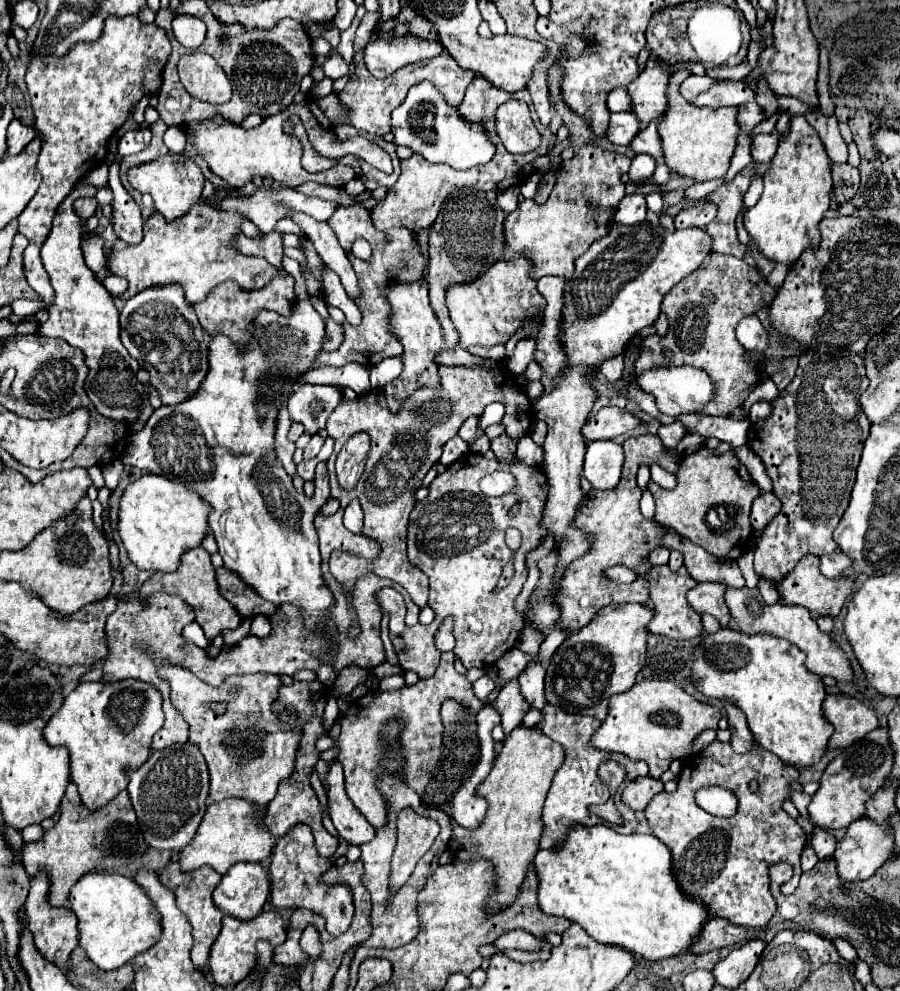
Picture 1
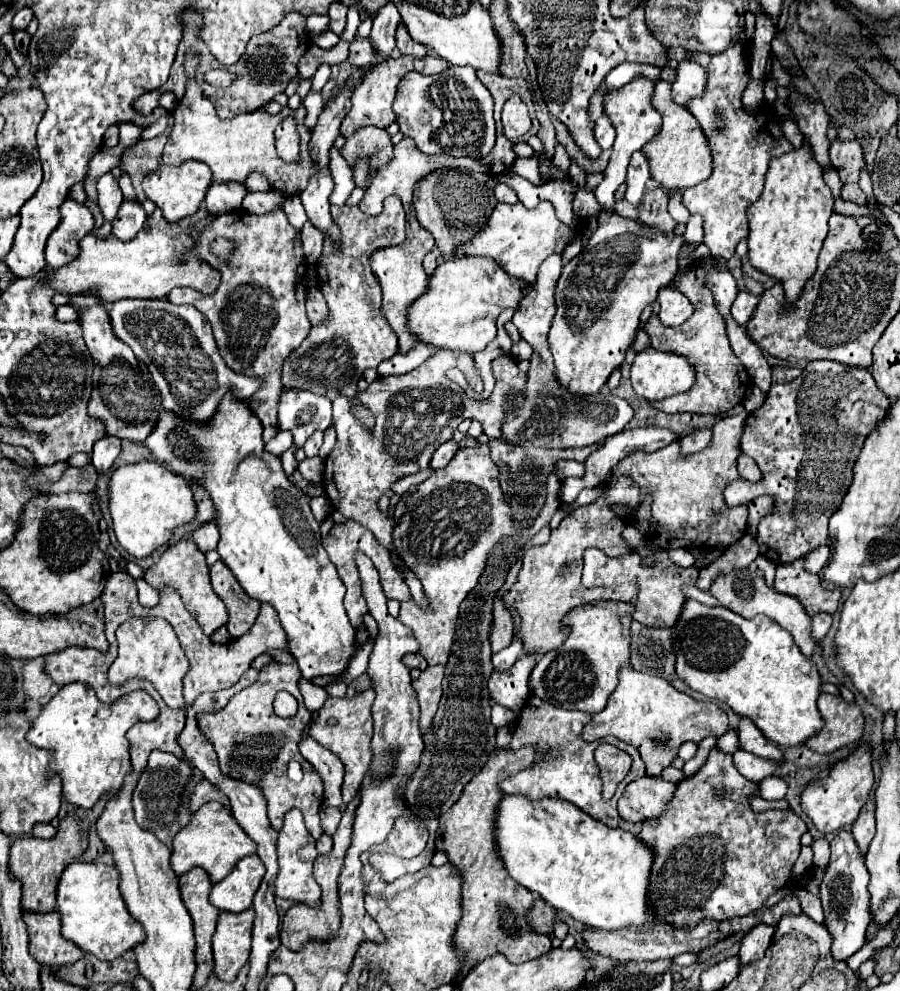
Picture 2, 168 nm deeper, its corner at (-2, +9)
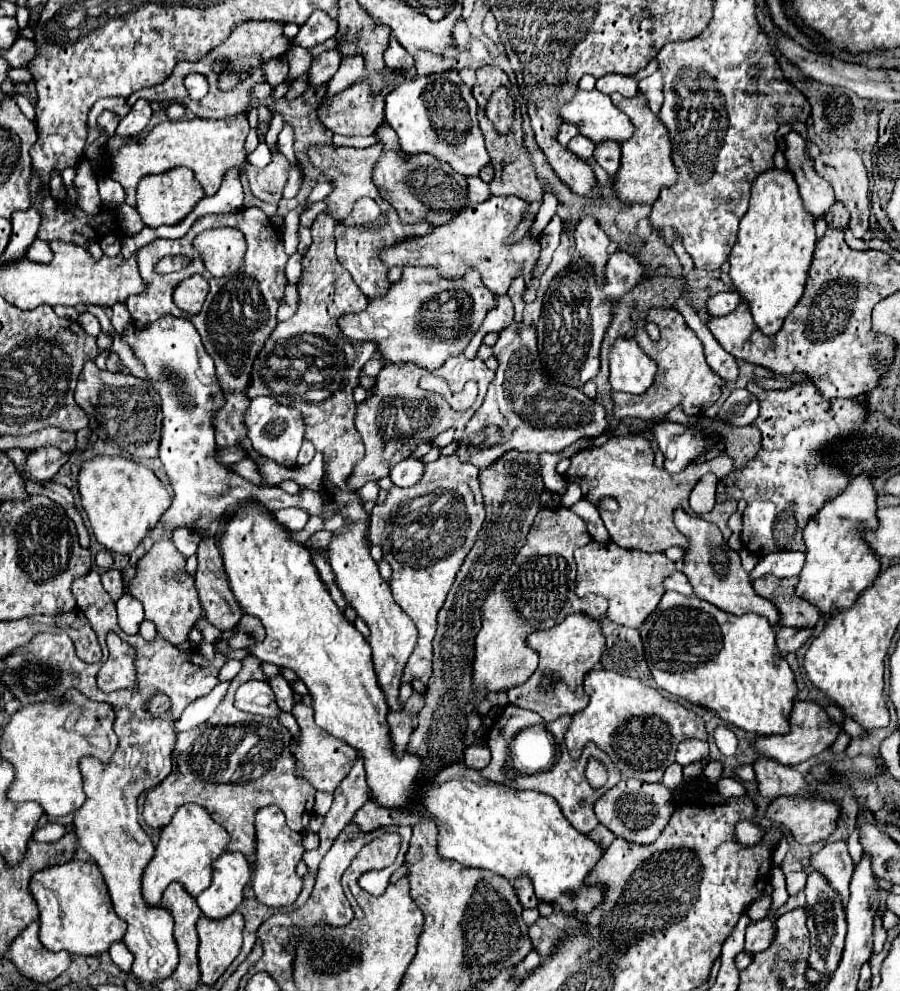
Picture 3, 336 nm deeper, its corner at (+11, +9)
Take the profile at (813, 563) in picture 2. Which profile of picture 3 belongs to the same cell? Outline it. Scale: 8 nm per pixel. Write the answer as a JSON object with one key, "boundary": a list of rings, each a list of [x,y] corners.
{"boundary":[[[772,552],[760,558],[758,566],[750,572],[750,578],[760,578],[766,574],[772,574],[776,578],[790,578],[798,576],[804,566],[806,556],[802,552]]]}

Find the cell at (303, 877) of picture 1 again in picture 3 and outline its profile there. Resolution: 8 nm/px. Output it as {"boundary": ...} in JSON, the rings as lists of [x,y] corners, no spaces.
{"boundary":[[[266,806],[254,814],[256,828],[256,864],[252,876],[252,890],[260,904],[272,908],[284,908],[294,904],[302,890],[302,878],[296,874],[296,866],[302,860],[304,846],[302,834],[294,832],[286,826],[284,814],[278,806]]]}

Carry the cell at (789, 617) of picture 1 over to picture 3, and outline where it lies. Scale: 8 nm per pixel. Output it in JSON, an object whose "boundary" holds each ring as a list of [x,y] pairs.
{"boundary":[[[682,508],[674,510],[674,524],[676,528],[688,538],[688,548],[684,550],[684,574],[688,576],[694,594],[714,606],[718,606],[724,612],[730,612],[734,616],[742,616],[748,612],[760,614],[774,622],[778,622],[778,610],[774,610],[772,602],[766,602],[766,598],[758,596],[748,580],[748,572],[740,564],[738,552],[734,552],[726,540],[722,538],[720,528],[714,522],[708,522],[696,514],[688,514]]]}

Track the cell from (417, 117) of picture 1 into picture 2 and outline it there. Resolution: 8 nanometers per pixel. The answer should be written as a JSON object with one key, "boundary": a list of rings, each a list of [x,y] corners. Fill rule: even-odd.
{"boundary":[[[451,66],[449,70],[433,76],[409,72],[399,84],[393,110],[397,114],[399,130],[413,138],[419,150],[427,154],[451,154],[485,158],[495,146],[493,98],[489,90],[475,76],[471,66]],[[447,108],[447,120],[443,110]]]}

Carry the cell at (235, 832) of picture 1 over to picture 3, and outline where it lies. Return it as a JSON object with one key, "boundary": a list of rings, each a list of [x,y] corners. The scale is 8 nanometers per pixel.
{"boundary":[[[192,802],[180,806],[172,822],[162,828],[160,840],[156,844],[156,852],[144,868],[142,898],[146,900],[146,904],[160,906],[162,892],[172,882],[182,882],[182,886],[192,898],[202,894],[212,882],[212,862],[226,850],[226,842],[228,842],[226,830],[222,830],[222,826],[218,826],[206,814],[206,810],[202,810],[202,806]]]}

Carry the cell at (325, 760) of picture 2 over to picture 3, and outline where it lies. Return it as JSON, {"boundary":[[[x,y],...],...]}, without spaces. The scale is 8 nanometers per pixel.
{"boundary":[[[250,680],[244,682],[238,690],[236,690],[236,700],[234,706],[242,712],[250,712],[250,714],[260,714],[260,716],[270,716],[270,718],[278,718],[278,722],[288,728],[294,738],[298,736],[298,724],[294,720],[292,714],[282,712],[276,704],[274,692],[268,686],[268,682],[262,680]]]}

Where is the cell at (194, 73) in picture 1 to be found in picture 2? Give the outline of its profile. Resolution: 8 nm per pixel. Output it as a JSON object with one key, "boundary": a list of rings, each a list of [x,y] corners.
{"boundary":[[[187,50],[185,64],[183,64],[185,74],[187,74],[187,92],[185,92],[183,100],[179,100],[177,108],[173,110],[175,124],[173,124],[169,142],[165,144],[165,150],[161,156],[163,164],[179,166],[183,160],[189,160],[189,158],[201,160],[211,168],[213,182],[231,182],[231,180],[245,182],[245,178],[253,170],[261,170],[267,174],[269,184],[273,188],[279,188],[285,194],[289,192],[289,196],[305,190],[311,176],[319,172],[315,162],[311,162],[307,142],[303,142],[303,152],[301,152],[299,162],[285,162],[283,158],[279,158],[279,154],[275,150],[273,130],[281,122],[281,118],[285,118],[287,114],[293,114],[293,110],[285,106],[279,114],[273,114],[273,116],[263,110],[255,110],[253,114],[239,114],[231,120],[221,120],[217,116],[213,100],[201,92],[201,88],[195,80],[195,70],[199,68],[199,62],[201,62],[199,54],[195,50]]]}

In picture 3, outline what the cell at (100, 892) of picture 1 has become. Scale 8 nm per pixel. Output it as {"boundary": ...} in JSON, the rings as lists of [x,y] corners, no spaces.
{"boundary":[[[70,860],[40,870],[30,880],[30,894],[40,910],[40,942],[50,952],[66,950],[76,956],[96,956],[126,934],[126,922],[114,912],[102,872],[94,862]]]}

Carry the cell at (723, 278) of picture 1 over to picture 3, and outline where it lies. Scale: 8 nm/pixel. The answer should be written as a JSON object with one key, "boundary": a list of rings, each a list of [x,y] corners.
{"boundary":[[[652,310],[648,312],[646,322],[656,322],[660,328],[660,340],[652,342],[644,330],[644,322],[636,324],[636,342],[638,346],[654,358],[658,366],[658,374],[654,378],[654,384],[644,392],[644,394],[624,394],[624,392],[612,392],[612,402],[614,402],[614,418],[620,422],[624,418],[638,418],[638,420],[656,420],[664,418],[674,406],[682,406],[684,414],[696,416],[698,412],[704,412],[704,402],[706,408],[720,398],[720,388],[722,388],[722,378],[708,366],[704,352],[702,352],[702,342],[696,338],[696,334],[686,326],[684,318],[680,312],[674,310]]]}

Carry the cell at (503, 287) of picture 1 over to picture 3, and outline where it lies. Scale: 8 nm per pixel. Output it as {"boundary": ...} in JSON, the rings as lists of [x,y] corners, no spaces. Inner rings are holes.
{"boundary":[[[404,268],[402,278],[394,282],[386,294],[370,298],[366,310],[358,314],[342,314],[338,326],[350,340],[374,342],[386,366],[390,362],[412,362],[424,370],[436,370],[448,356],[464,352],[484,316],[494,306],[494,294],[482,286],[482,280],[472,270],[462,280],[446,280],[430,268]],[[462,294],[470,296],[470,310],[464,310]]]}

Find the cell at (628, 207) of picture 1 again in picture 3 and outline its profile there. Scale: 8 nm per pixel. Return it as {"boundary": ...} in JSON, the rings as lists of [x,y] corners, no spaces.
{"boundary":[[[614,140],[596,142],[594,160],[612,176],[614,170],[618,170],[618,162],[620,162],[620,144],[614,142]]]}

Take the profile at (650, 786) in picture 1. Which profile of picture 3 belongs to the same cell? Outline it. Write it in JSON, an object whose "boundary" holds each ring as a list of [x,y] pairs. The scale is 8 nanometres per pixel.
{"boundary":[[[620,780],[614,788],[606,790],[594,802],[594,814],[598,816],[600,824],[606,826],[616,838],[634,842],[634,844],[652,844],[660,832],[664,830],[666,822],[670,820],[672,812],[676,810],[672,792],[664,784],[648,784],[642,780]]]}

